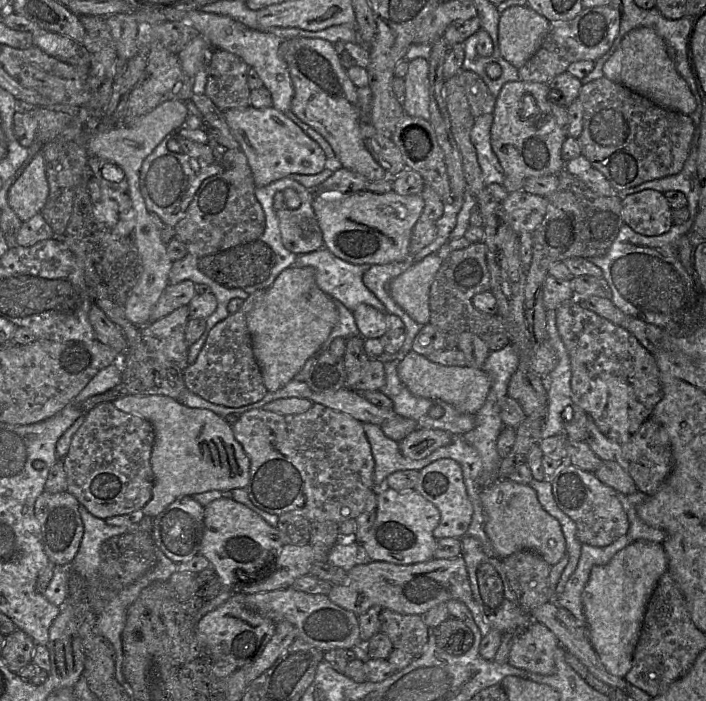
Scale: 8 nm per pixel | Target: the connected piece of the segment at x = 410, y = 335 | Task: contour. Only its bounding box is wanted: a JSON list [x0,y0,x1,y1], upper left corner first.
[363,256,422,352]

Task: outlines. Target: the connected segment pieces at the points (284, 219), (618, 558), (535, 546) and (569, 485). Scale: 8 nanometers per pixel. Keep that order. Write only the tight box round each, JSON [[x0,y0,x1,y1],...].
[[276,190,324,255],[582,541,667,678],[480,479,567,566],[550,463,629,547]]

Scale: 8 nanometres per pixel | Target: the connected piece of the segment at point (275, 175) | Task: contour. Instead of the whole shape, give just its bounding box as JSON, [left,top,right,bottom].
[223,106,327,187]

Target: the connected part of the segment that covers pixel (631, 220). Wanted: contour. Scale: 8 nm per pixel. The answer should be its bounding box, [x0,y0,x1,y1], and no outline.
[622,189,673,235]

